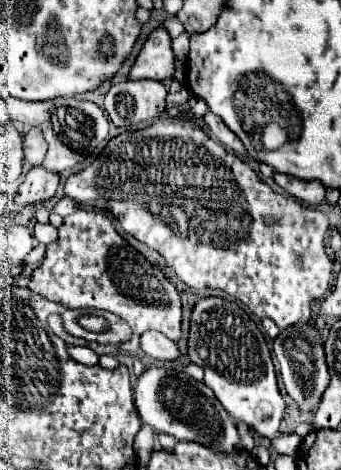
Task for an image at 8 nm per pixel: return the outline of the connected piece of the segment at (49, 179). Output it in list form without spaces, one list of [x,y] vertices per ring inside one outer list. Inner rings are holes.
[[[35,166],[25,176],[23,184],[17,190],[17,202],[19,204],[35,204],[53,198],[59,184],[59,176],[47,172],[43,166]]]

